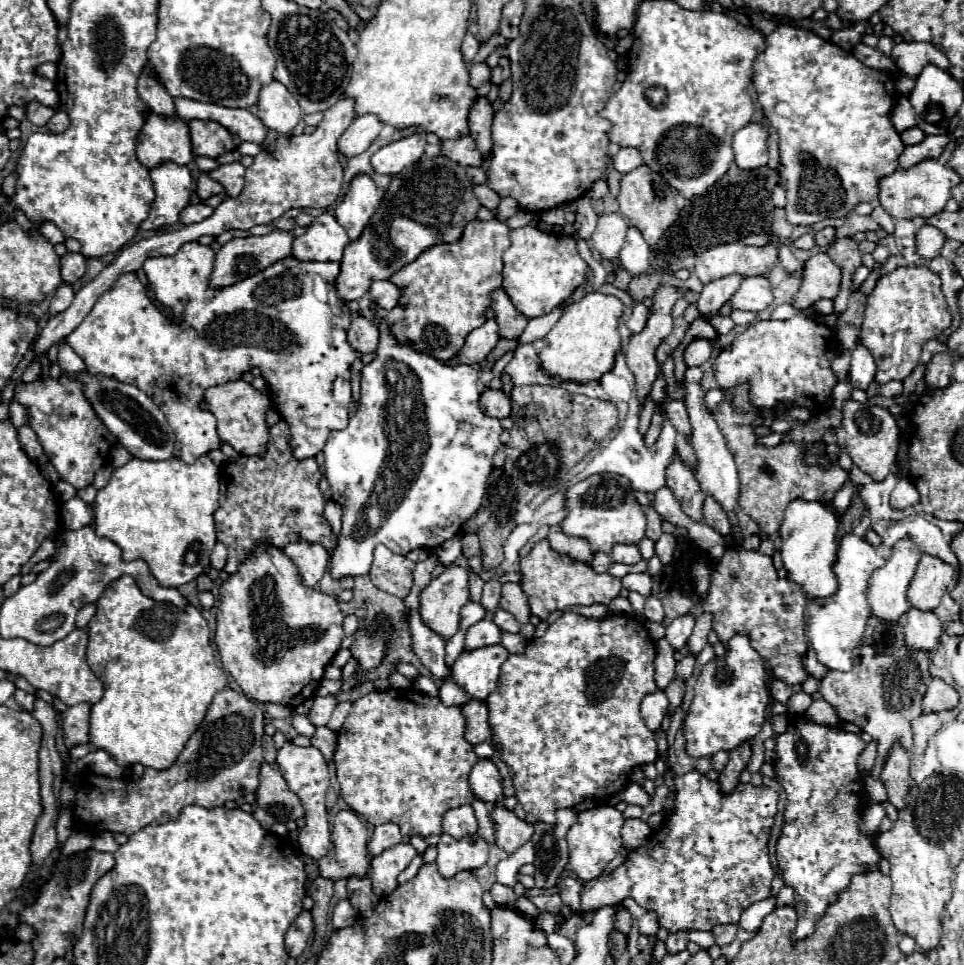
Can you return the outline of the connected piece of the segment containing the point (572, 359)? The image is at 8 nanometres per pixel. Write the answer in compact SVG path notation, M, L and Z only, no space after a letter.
M591 292L579 302L565 308L559 322L543 338L543 348L539 352L543 368L561 380L589 382L599 380L615 364L615 356L621 350L621 338L617 332L619 318L623 314L623 304L615 296L605 296L601 292Z

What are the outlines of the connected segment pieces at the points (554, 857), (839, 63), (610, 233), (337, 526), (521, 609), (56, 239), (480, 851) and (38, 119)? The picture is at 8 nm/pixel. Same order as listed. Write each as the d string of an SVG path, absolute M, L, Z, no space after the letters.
M563 808L557 812L557 822L551 824L535 824L535 834L531 838L533 846L537 848L535 858L535 886L537 888L551 888L559 880L559 872L567 866L569 850L567 850L567 832L577 822L577 810Z
M777 26L775 32L771 32L765 38L765 50L755 58L753 62L753 84L759 96L759 102L765 112L765 120L779 132L779 152L781 152L781 164L779 164L779 184L787 192L787 206L785 206L785 218L793 226L809 226L825 218L845 218L859 202L871 202L877 198L877 186L879 180L893 174L897 170L897 158L903 152L905 144L899 138L899 132L891 124L891 108L895 104L897 92L893 86L893 80L873 68L867 68L863 62L859 62L851 52L845 52L837 44L819 38L815 32L807 28L795 28L795 26Z
M617 212L601 214L597 220L597 228L591 236L593 250L603 260L617 260L627 228L629 228L629 222L625 220L625 216L617 214Z
M329 500L329 502L325 504L325 518L329 520L333 532L339 534L339 530L341 530L341 506L339 506L337 502Z
M507 582L503 584L503 590L501 590L501 600L499 600L501 608L511 612L519 624L523 624L521 628L521 636L525 636L527 640L533 638L533 632L535 628L529 624L529 616L531 616L531 610L529 610L529 604L527 604L527 596L521 588L521 584L515 584L515 582Z
M41 222L39 224L41 228L41 232L43 232L43 236L45 238L49 238L51 240L51 244L59 244L59 242L65 242L65 236L63 236L63 232L53 224L53 222Z
M443 834L437 842L437 858L435 864L443 878L451 878L461 870L481 868L489 858L489 844L479 836L467 836L463 840L455 840L449 834Z
M29 102L29 104L25 106L25 110L27 110L29 120L31 120L33 124L37 124L37 126L45 126L45 124L47 124L47 120L55 114L55 110L53 110L53 108L47 108L47 106L37 104L37 102Z

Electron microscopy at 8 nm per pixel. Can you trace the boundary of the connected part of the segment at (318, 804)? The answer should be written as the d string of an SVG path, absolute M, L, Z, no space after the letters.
M285 742L285 746L277 754L277 764L279 764L279 770L281 770L283 778L287 780L289 788L301 798L301 802L305 806L305 828L299 830L299 848L303 854L311 856L313 860L319 860L331 848L329 820L327 820L327 808L325 808L325 792L329 788L327 762L325 762L323 754L313 746L299 748L299 746L293 746L291 742Z

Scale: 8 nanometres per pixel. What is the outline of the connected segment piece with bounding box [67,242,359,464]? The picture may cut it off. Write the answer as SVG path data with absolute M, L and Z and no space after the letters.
M189 242L189 244L183 244L179 248L177 254L173 256L157 256L157 258L149 258L142 266L142 269L147 277L147 282L152 287L155 296L147 296L145 294L145 286L139 282L137 274L135 272L129 272L129 274L121 274L119 280L113 284L113 288L109 292L105 292L101 296L101 300L97 300L97 304L93 306L93 310L85 316L85 320L67 336L67 342L69 346L83 358L85 362L85 370L89 374L103 374L103 376L111 376L119 382L125 384L133 384L133 386L139 386L159 408L161 412L165 414L169 426L173 428L175 432L175 456L181 458L185 464L193 464L199 456L219 448L221 440L217 436L217 424L215 424L215 418L211 418L209 412L201 412L201 400L203 400L203 394L209 386L217 386L217 384L225 384L225 382L231 382L231 380L239 380L243 378L243 374L251 368L259 368L261 370L261 376L267 380L269 388L273 390L273 404L275 408L279 410L281 418L289 424L291 428L291 438L289 438L289 444L293 448L293 456L297 456L299 460L303 458L309 458L309 456L315 456L317 452L323 450L325 442L327 442L327 436L329 432L333 430L341 430L347 426L347 420L349 420L349 404L351 404L351 364L359 358L357 350L347 342L347 330L349 330L349 322L351 322L351 314L349 314L349 308L345 302L341 302L335 294L327 294L327 300L317 300L315 294L301 294L301 282L303 278L281 278L281 274L273 274L273 266L265 268L263 272L257 272L253 276L249 276L247 280L241 280L229 288L211 288L209 286L209 274L213 270L213 258L215 258L215 252L210 246L199 244L199 242Z

